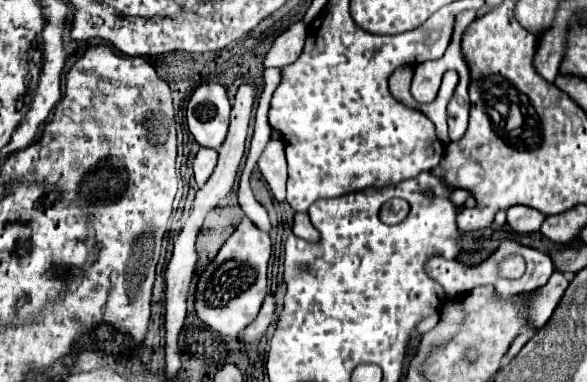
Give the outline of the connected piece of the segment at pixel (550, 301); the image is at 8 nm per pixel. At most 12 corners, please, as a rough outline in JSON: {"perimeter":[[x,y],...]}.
{"perimeter":[[555,270],[529,302],[529,324],[541,328],[569,286]]}

